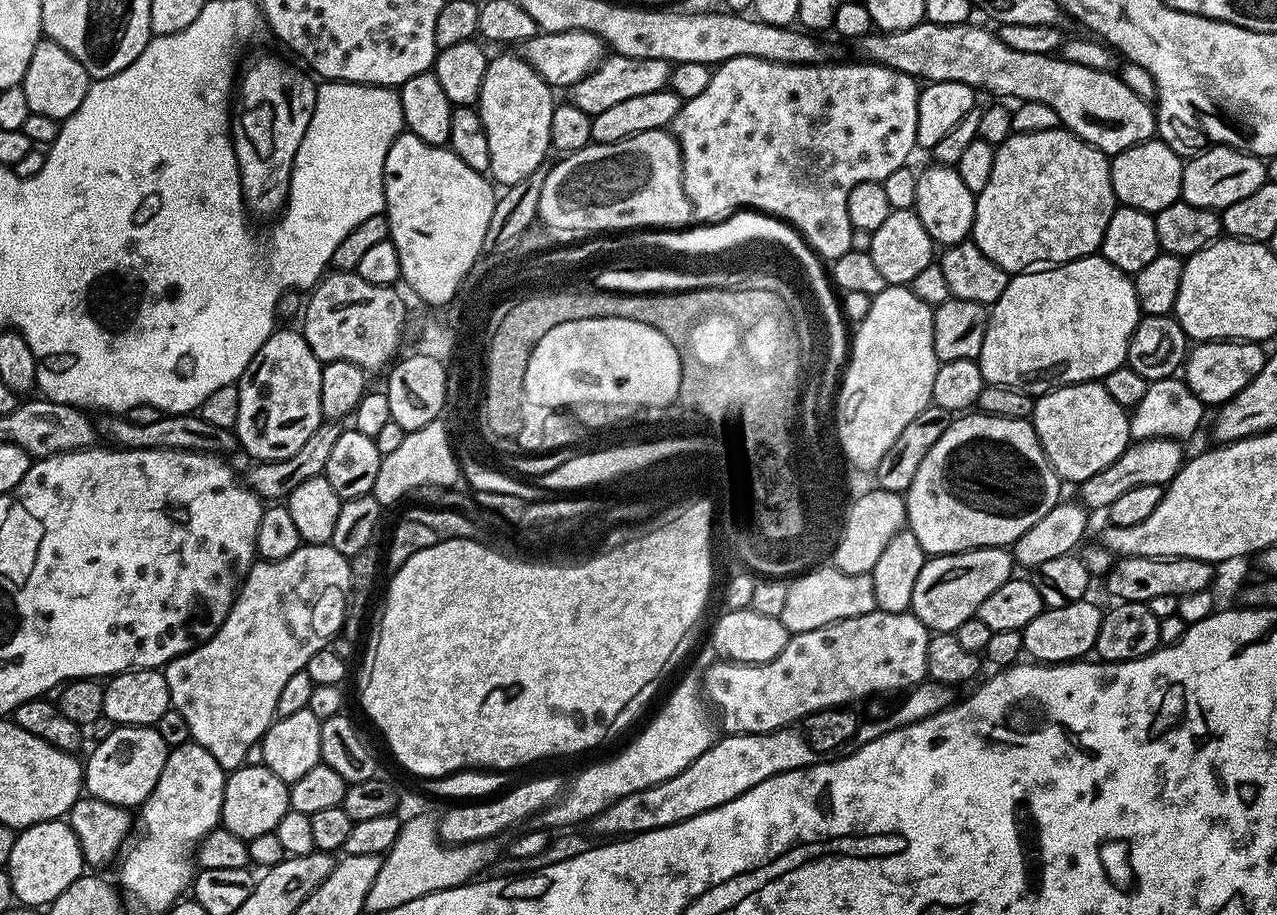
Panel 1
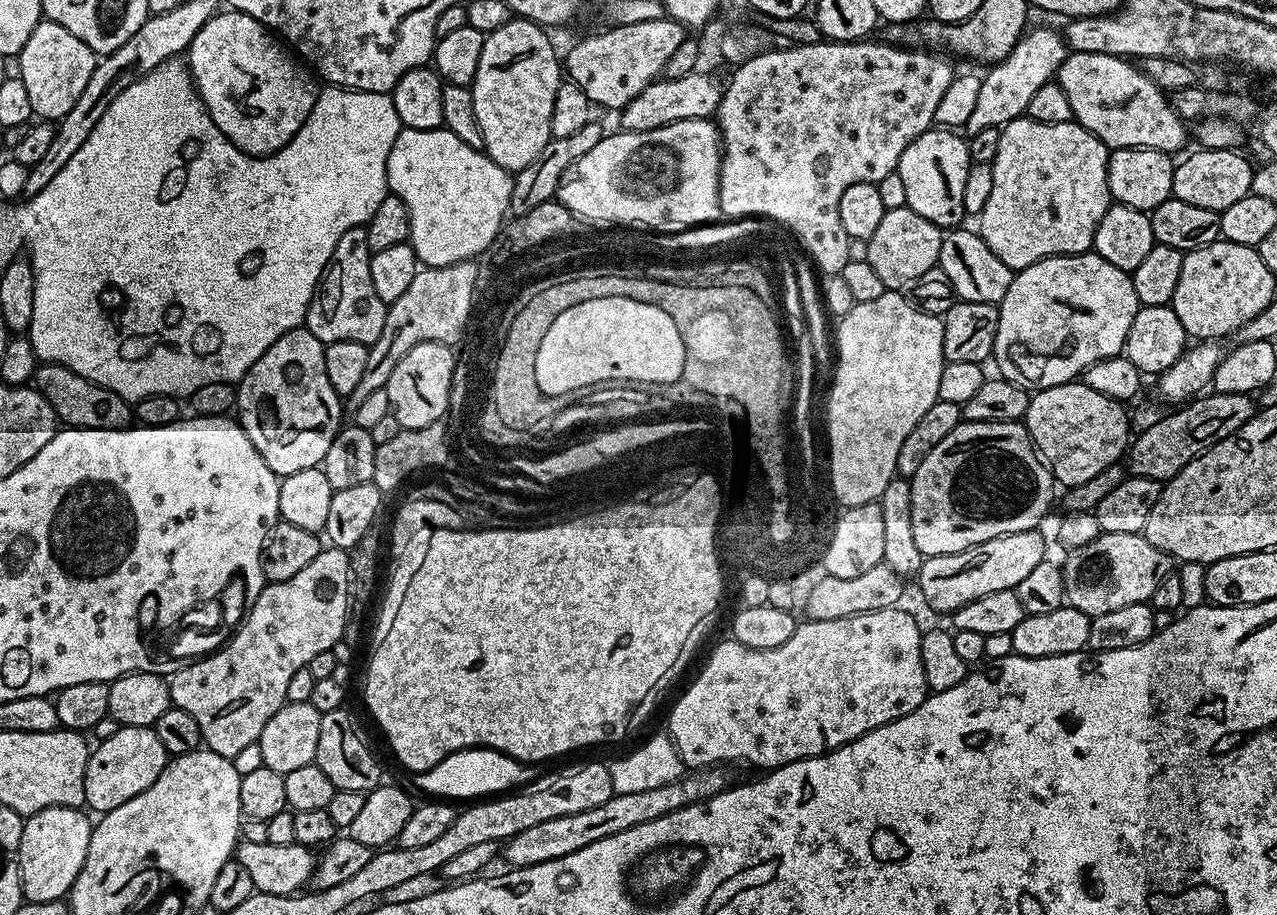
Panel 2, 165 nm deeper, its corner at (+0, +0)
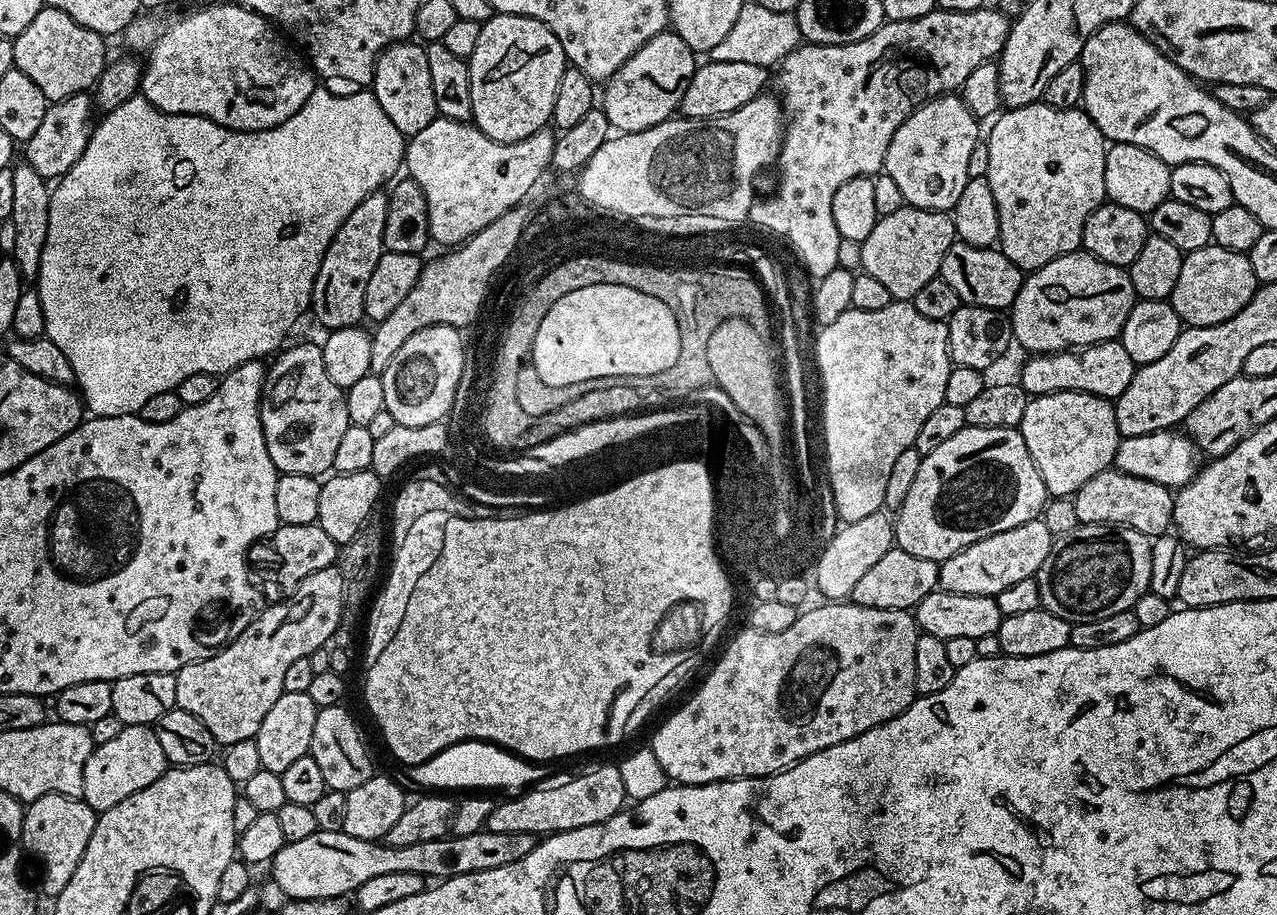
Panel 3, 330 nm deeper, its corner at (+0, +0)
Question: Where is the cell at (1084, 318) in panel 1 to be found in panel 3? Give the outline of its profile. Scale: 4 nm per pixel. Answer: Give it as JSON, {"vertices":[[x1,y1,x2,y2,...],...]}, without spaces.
{"vertices":[[1077,250,1054,258,1050,262,1046,262,1046,266,1029,271,1024,277,1024,285,1018,290,1018,298,1014,298,1010,309,1010,319,1012,321,1012,334,1017,345,1028,351,1028,354,1047,354,1049,352,1066,352,1069,350,1079,350,1087,348,1089,344,1101,344,1103,340,1114,340,1119,337,1122,326,1126,322,1126,318,1130,314,1130,310,1136,305,1138,297,1134,286,1130,282,1127,271,1125,269,1114,266,1110,262,1102,262,1097,256,1092,256,1086,251]]}

